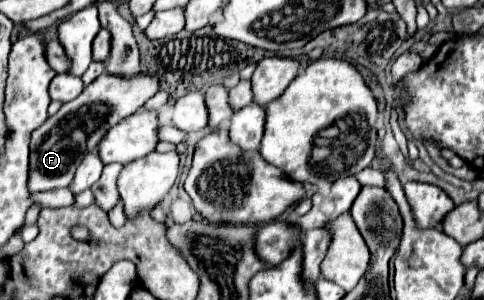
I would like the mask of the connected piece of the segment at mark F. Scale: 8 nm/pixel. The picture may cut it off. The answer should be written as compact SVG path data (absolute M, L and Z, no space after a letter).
M104 72L92 84L88 84L78 98L62 104L62 108L32 134L28 180L30 192L68 188L76 168L80 166L80 160L88 154L88 148L94 148L114 124L140 110L158 90L160 82L152 74L124 78Z

